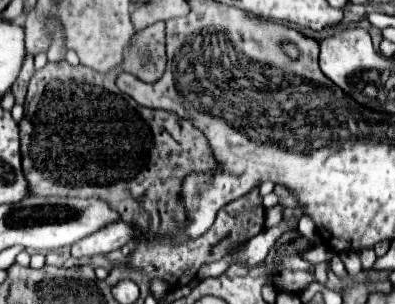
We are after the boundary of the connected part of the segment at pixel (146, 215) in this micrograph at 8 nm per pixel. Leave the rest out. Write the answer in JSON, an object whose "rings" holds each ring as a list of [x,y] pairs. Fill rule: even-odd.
{"rings":[[[157,22],[157,24],[149,26],[149,28],[145,28],[143,32],[139,32],[139,34],[135,36],[135,40],[131,42],[131,46],[125,48],[125,60],[123,60],[123,64],[121,64],[119,68],[107,72],[107,74],[99,74],[99,72],[95,72],[95,70],[91,70],[91,68],[85,68],[85,66],[69,66],[65,60],[59,62],[59,64],[47,64],[43,70],[35,72],[35,76],[33,76],[31,82],[29,82],[27,100],[25,100],[25,106],[23,106],[23,108],[25,108],[25,116],[23,116],[21,124],[19,124],[19,130],[21,130],[21,156],[23,156],[23,172],[25,172],[25,178],[27,178],[29,188],[33,190],[35,196],[77,196],[77,198],[95,196],[95,198],[107,200],[107,202],[121,214],[121,218],[127,220],[127,222],[131,224],[131,228],[135,230],[135,240],[137,240],[139,244],[137,244],[137,248],[133,250],[133,254],[161,254],[161,268],[179,268],[179,286],[187,286],[187,284],[191,284],[193,278],[197,276],[199,266],[201,266],[203,262],[209,262],[209,260],[211,260],[211,252],[213,252],[213,248],[215,248],[219,242],[225,242],[225,248],[229,248],[229,246],[235,246],[235,244],[239,244],[239,242],[245,242],[245,238],[253,238],[255,234],[259,234],[259,232],[263,230],[263,224],[265,224],[265,206],[263,206],[263,198],[261,198],[261,194],[259,194],[259,184],[257,184],[253,190],[249,190],[249,194],[245,194],[245,196],[241,196],[241,198],[229,202],[229,204],[217,214],[217,220],[213,222],[213,226],[211,226],[205,234],[201,234],[199,238],[193,238],[193,240],[185,240],[185,242],[181,242],[181,244],[175,244],[175,242],[173,242],[173,234],[181,234],[181,232],[185,230],[185,224],[187,224],[187,210],[185,210],[183,200],[181,200],[181,186],[183,186],[185,176],[189,176],[191,172],[213,172],[213,170],[219,168],[219,162],[217,162],[217,158],[213,156],[213,150],[211,150],[209,140],[205,138],[205,134],[201,134],[201,130],[197,130],[189,120],[179,118],[177,114],[173,114],[173,112],[169,112],[169,110],[143,108],[143,106],[139,106],[131,96],[123,94],[123,92],[117,88],[117,84],[115,84],[115,78],[117,78],[117,74],[121,74],[121,72],[129,72],[129,74],[133,74],[135,78],[139,78],[139,80],[143,80],[143,82],[157,82],[157,80],[161,78],[161,74],[165,72],[165,66],[167,66],[167,56],[165,56],[165,24],[163,24],[163,22]],[[139,48],[145,48],[145,50],[151,52],[151,58],[153,58],[153,60],[149,62],[147,68],[143,68],[143,66],[139,64],[139,60],[137,60]],[[179,210],[185,210],[185,220],[177,224],[177,222],[171,220],[171,214],[179,214]]]}

